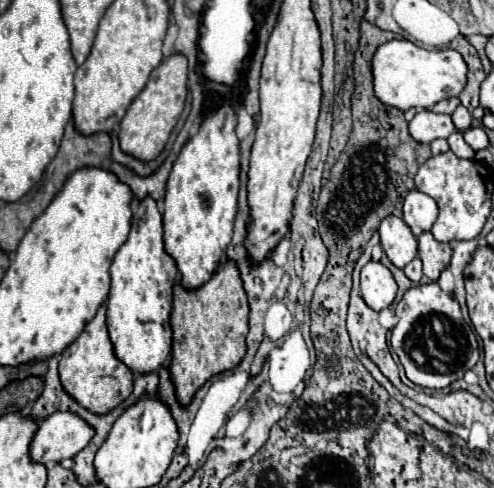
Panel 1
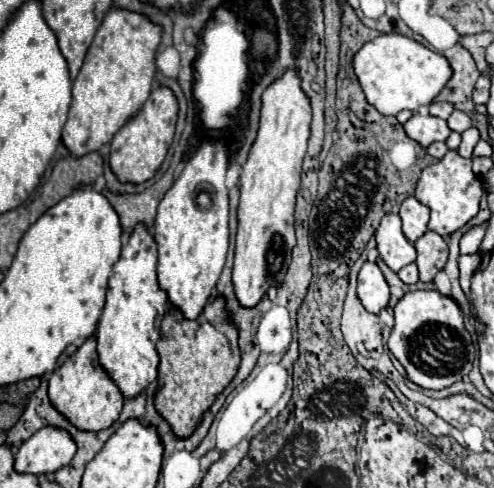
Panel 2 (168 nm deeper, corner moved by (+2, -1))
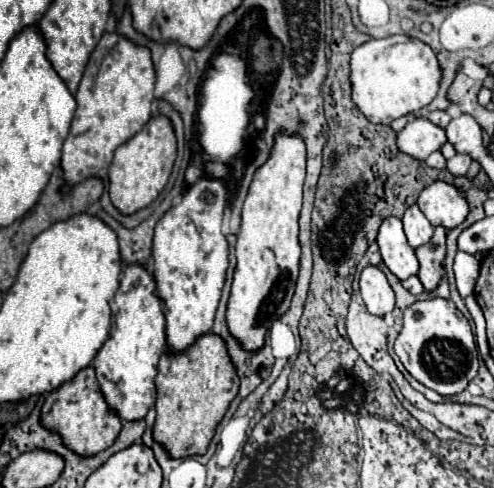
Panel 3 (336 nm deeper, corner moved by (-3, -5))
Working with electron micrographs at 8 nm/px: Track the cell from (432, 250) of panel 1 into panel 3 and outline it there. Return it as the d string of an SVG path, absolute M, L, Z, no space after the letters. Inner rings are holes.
M435 227L435 233L433 233L433 239L419 247L415 253L417 253L417 259L419 259L419 273L417 277L421 279L425 291L433 291L441 277L443 277L443 261L445 261L445 229L443 227Z

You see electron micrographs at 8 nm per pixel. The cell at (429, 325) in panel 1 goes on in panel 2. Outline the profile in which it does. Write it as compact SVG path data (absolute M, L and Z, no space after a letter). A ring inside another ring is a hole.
M410 291L408 295L404 295L396 307L394 307L394 327L388 339L388 349L392 351L392 355L404 365L408 379L412 383L416 383L422 389L446 389L452 383L466 379L470 369L472 369L472 361L476 355L474 343L470 333L464 329L464 317L462 311L458 307L458 303L452 297L446 297L438 291Z

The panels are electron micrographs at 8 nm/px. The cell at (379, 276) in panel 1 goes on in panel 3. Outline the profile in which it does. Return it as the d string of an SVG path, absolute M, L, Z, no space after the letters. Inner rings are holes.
M365 267L361 273L361 293L363 293L363 301L369 309L371 315L387 315L393 311L395 307L395 295L393 289L387 283L385 273L379 267Z

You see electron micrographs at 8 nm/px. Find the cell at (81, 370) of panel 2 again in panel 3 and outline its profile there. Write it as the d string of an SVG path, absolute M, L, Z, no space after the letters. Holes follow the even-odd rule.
M93 367L79 371L71 381L63 383L59 389L47 395L41 407L41 425L61 435L63 445L67 445L79 457L93 457L99 451L111 447L121 431L121 419L107 407Z

